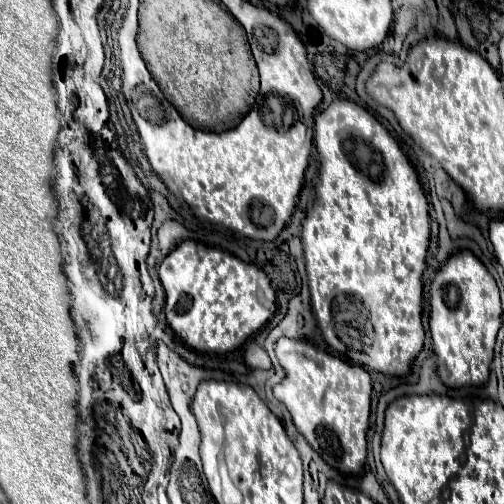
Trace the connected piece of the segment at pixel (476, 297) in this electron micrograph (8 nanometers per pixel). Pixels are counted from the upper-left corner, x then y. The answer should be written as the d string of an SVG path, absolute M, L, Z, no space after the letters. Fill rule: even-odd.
M455 251L431 283L429 331L437 355L437 375L447 387L483 385L489 377L493 345L501 327L499 287L487 267L469 251Z

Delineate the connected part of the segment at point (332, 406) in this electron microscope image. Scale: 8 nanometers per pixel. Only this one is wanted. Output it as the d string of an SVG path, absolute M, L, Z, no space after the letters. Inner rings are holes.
M281 337L275 343L275 355L287 375L273 387L273 395L287 407L297 431L333 469L341 473L363 471L367 459L365 435L371 415L369 373L325 353L307 339Z

